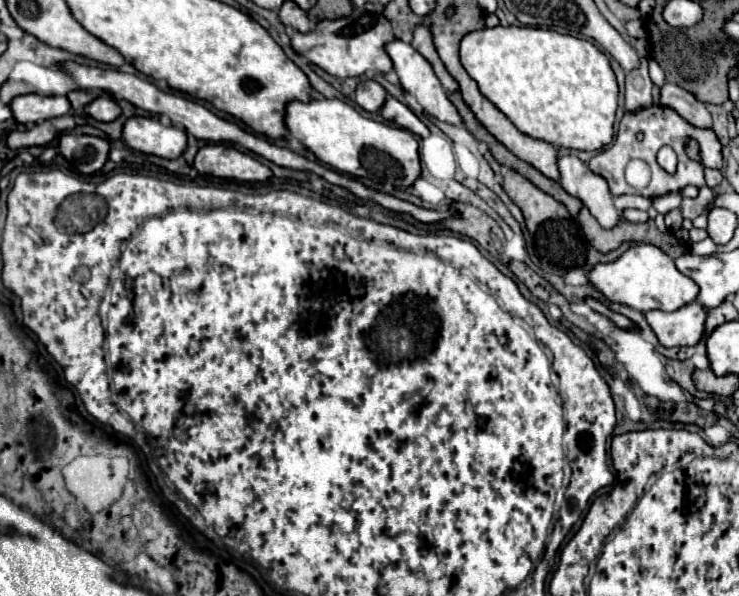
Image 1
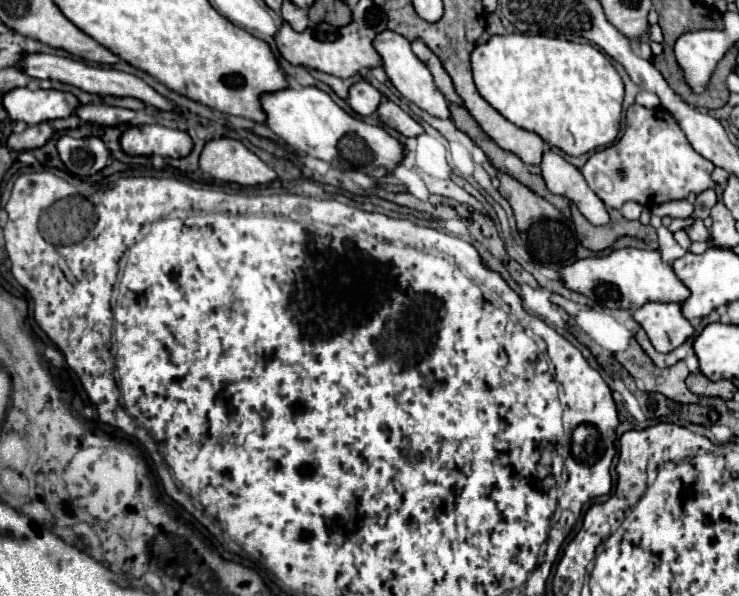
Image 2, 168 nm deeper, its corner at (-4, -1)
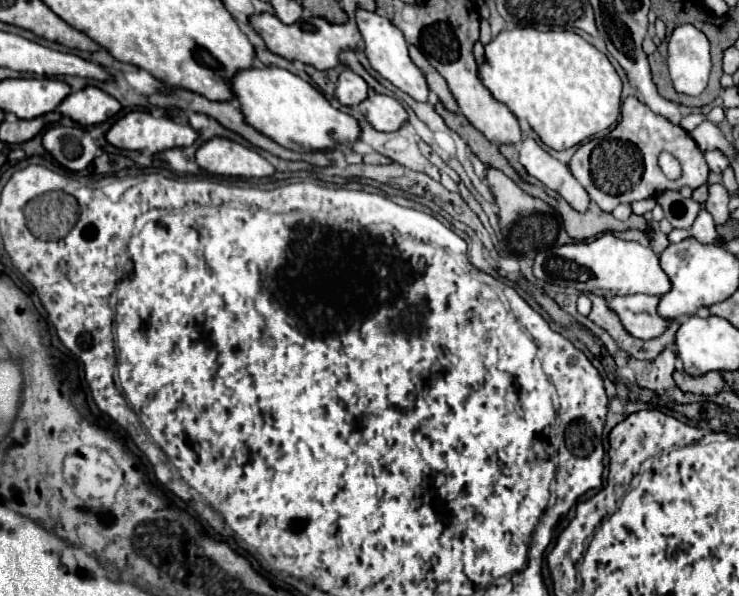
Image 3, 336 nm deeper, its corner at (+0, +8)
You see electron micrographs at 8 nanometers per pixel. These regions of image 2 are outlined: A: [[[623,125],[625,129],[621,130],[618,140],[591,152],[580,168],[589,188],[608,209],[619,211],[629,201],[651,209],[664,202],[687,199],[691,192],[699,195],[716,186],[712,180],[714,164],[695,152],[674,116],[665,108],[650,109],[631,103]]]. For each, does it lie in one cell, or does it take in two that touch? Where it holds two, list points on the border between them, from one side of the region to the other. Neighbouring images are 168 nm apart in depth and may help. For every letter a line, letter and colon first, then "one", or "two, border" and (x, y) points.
A: one

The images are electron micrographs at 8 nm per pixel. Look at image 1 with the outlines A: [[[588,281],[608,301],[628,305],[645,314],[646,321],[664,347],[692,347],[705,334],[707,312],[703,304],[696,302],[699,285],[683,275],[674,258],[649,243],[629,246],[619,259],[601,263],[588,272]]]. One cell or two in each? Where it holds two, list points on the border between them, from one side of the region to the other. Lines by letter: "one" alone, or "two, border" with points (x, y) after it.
A: two, border (695, 302), (689, 302), (671, 311), (654, 308), (644, 313)

